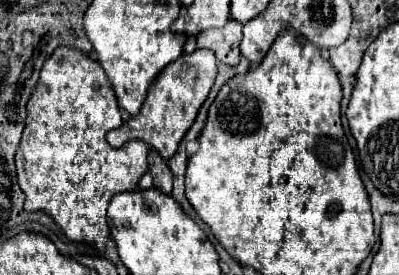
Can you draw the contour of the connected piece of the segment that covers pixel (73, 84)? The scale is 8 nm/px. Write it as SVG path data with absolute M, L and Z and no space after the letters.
M57 48L39 74L39 82L27 102L27 122L23 138L17 150L17 178L25 192L25 210L43 210L55 218L65 236L73 242L91 244L97 250L105 250L109 240L107 228L107 204L111 196L137 188L139 178L147 172L147 144L131 140L121 148L111 148L105 142L105 134L123 124L119 106L101 64L75 48Z

